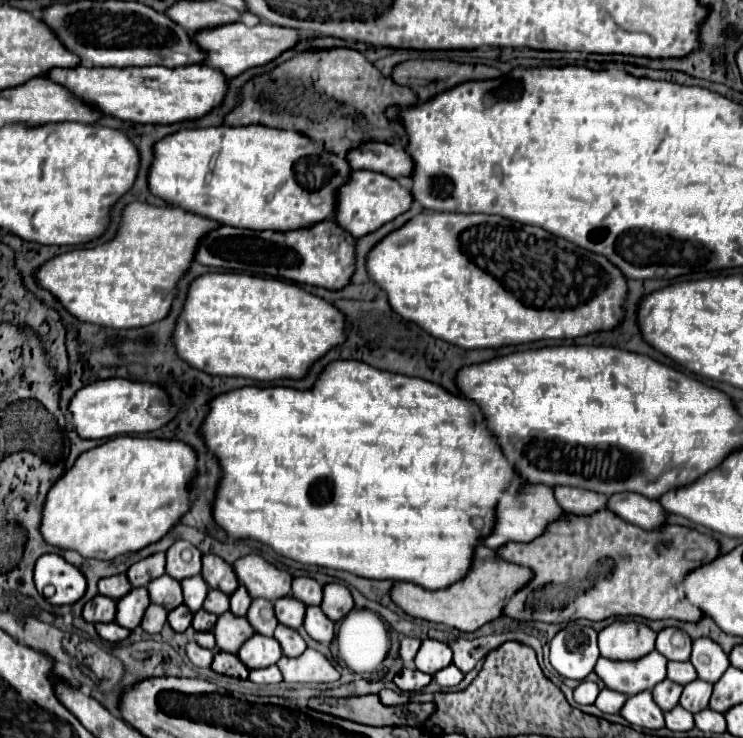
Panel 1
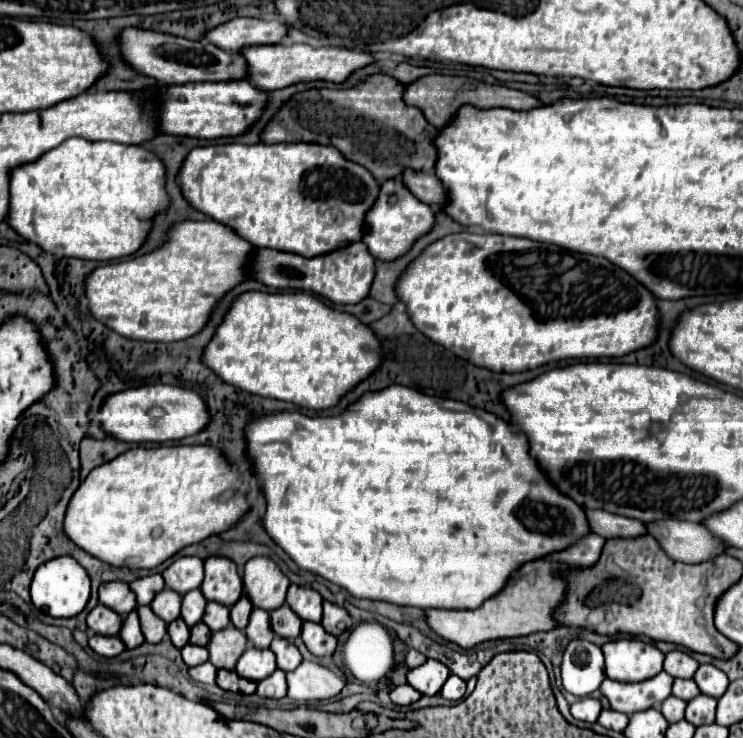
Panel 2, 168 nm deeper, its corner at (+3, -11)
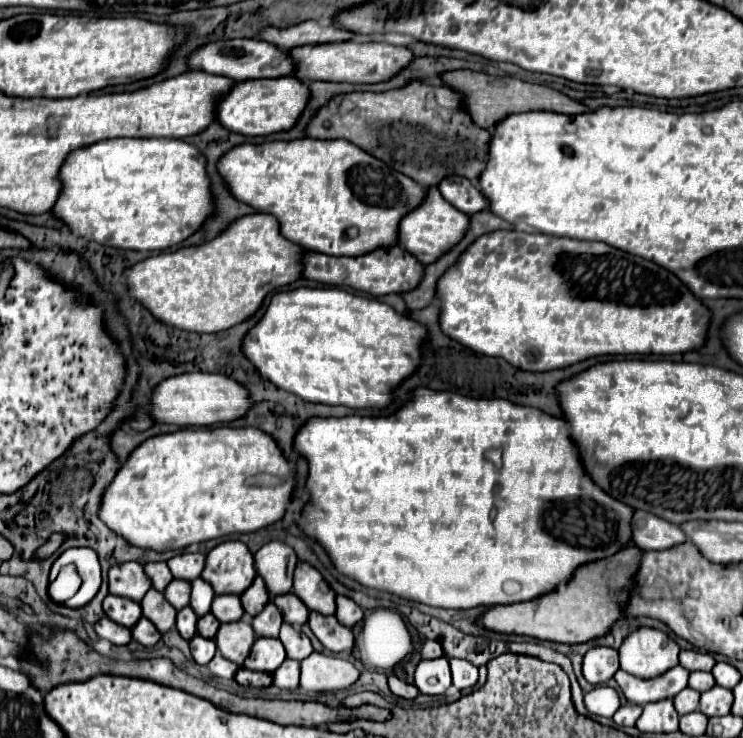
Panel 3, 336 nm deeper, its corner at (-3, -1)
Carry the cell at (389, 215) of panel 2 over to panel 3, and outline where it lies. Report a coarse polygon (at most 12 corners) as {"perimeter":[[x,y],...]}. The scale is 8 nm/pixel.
{"perimeter":[[431,187],[401,219],[399,245],[435,263],[465,237],[469,215]]}

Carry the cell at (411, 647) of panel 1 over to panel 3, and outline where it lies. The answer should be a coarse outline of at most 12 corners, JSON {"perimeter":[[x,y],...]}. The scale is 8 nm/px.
{"perimeter":[[437,641],[423,645],[423,659],[443,657],[443,649]]}

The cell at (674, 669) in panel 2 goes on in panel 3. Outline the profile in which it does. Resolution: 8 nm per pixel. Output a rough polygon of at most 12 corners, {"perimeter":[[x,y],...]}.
{"perimeter":[[681,651],[689,671],[711,671],[717,661],[707,651]]}

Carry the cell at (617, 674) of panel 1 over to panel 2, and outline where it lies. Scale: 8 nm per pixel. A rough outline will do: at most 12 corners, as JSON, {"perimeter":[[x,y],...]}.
{"perimeter":[[661,671],[639,683],[603,679],[611,709],[629,715],[659,707],[673,677]]}

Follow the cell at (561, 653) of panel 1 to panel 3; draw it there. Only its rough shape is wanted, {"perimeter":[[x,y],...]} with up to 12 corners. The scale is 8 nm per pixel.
{"perimeter":[[593,647],[583,657],[589,683],[607,683],[619,669],[619,653]]}

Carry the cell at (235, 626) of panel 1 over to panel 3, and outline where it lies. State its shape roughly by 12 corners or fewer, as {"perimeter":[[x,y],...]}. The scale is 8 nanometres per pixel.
{"perimeter":[[247,619],[223,623],[219,653],[243,665],[255,631]]}

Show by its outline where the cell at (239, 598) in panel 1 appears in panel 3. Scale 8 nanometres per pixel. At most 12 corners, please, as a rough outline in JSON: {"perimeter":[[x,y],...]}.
{"perimeter":[[255,577],[241,595],[249,617],[261,613],[271,601],[263,577]]}

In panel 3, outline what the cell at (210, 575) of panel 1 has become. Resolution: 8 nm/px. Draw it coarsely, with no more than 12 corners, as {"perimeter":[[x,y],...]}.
{"perimeter":[[241,541],[207,553],[201,579],[217,595],[241,595],[255,579]]}

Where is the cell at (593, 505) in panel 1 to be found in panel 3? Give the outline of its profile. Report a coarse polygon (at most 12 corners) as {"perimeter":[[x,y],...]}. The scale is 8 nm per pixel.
{"perimeter":[[635,511],[633,541],[647,551],[689,541],[679,525]]}

